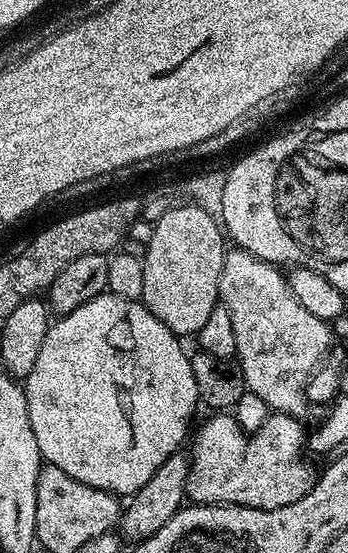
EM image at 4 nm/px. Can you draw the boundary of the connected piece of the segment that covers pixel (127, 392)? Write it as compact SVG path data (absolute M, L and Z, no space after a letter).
M105 292L86 300L86 304L74 308L74 312L57 317L49 325L46 340L42 340L42 352L38 352L38 360L34 360L34 368L28 373L23 387L30 412L30 428L34 428L34 440L38 440L41 459L45 463L62 468L66 476L82 484L90 484L99 490L109 490L117 496L131 496L142 488L142 484L146 484L146 480L150 480L150 476L154 476L154 472L158 472L158 468L171 454L181 449L180 445L188 434L188 425L192 422L192 413L196 410L196 402L198 406L201 397L198 384L194 380L189 351L184 351L184 346L180 343L183 341L177 334L170 332L170 328L166 328L166 324L162 324L158 316L150 313L143 301L135 297L123 298L120 294L112 293Z

